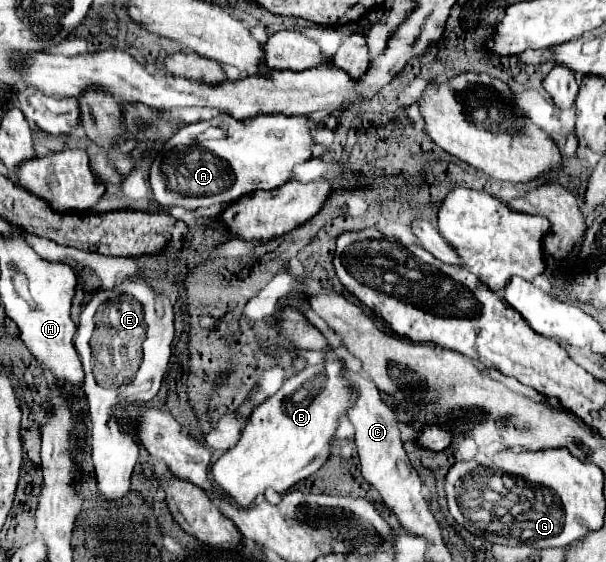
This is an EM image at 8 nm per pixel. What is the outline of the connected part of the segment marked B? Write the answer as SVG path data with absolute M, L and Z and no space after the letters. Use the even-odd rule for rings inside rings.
M324 359L320 365L306 367L298 375L286 379L272 397L260 403L242 429L238 443L212 463L210 471L216 487L234 499L236 505L248 507L262 497L266 489L284 493L294 483L316 473L330 455L328 447L338 417L356 397L352 385L342 381L342 369L342 359Z

